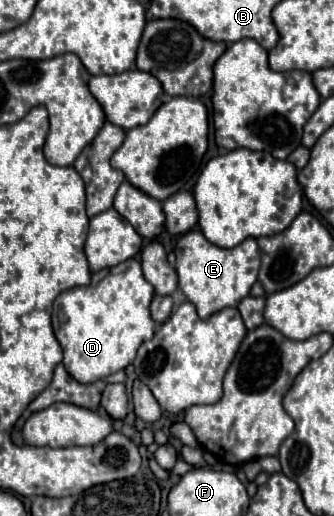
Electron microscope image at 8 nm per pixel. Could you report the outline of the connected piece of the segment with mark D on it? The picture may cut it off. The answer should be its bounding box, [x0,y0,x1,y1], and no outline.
[52,259,156,383]

